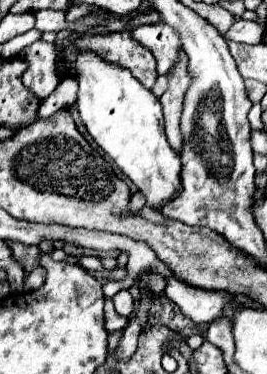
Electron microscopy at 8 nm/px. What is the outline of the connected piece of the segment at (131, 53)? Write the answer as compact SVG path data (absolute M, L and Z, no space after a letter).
M115 32L115 34L99 34L99 36L81 36L77 44L65 50L65 62L69 72L73 72L73 62L77 56L77 50L93 50L99 56L103 56L109 62L121 64L123 68L129 68L131 74L145 86L151 88L155 82L155 58L153 54L143 48L141 44L135 44L127 32Z

